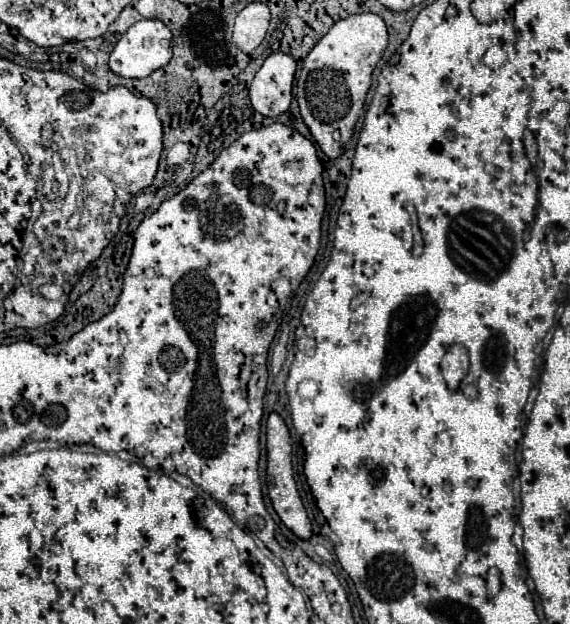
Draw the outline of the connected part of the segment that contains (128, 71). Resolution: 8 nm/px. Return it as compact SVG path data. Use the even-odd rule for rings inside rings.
M160 19L136 21L116 43L110 53L110 69L120 77L148 77L152 71L164 67L172 57L172 33Z

